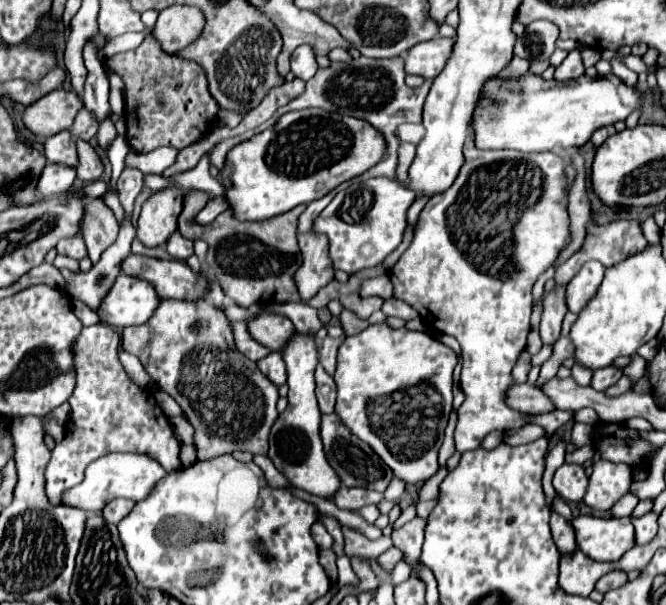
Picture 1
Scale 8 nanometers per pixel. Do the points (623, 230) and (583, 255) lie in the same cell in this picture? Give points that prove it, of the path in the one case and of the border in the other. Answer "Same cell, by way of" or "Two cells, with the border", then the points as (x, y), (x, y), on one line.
Same cell, by way of (599, 238)

